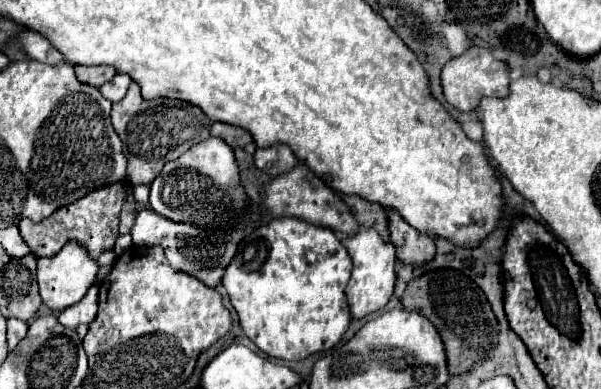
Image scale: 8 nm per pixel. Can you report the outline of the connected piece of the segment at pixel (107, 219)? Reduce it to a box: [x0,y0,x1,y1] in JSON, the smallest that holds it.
[19,182,125,258]

